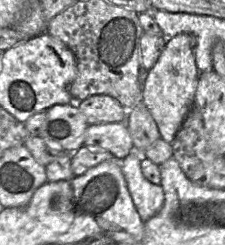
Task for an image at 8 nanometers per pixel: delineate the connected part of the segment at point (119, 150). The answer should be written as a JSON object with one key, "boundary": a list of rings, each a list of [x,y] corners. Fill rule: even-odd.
{"boundary":[[[124,122],[89,125],[85,132],[84,145],[106,150],[118,161],[125,159],[134,149]]]}

